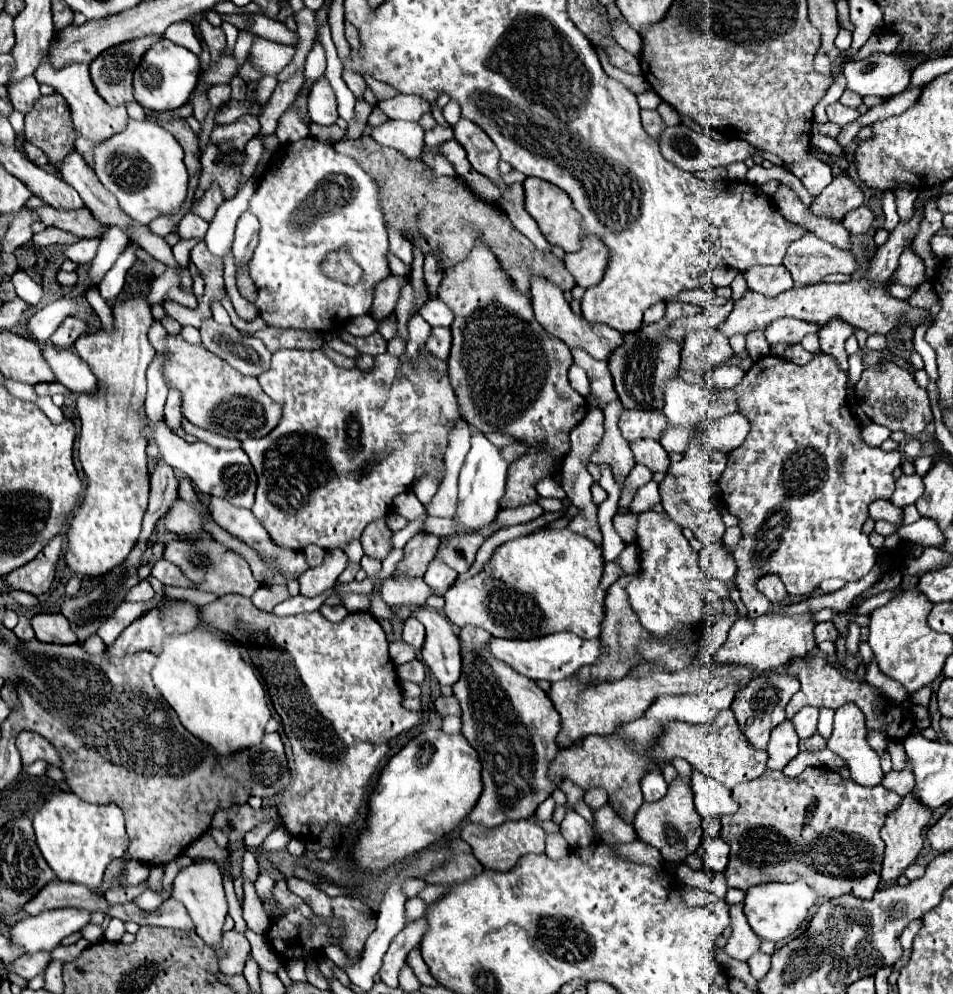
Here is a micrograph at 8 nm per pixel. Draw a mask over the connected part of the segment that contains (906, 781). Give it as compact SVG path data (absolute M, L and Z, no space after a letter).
M907 762L907 768L901 770L901 772L889 772L883 782L881 782L885 788L897 792L899 796L907 796L909 790L913 790L913 772L909 768L909 762Z

